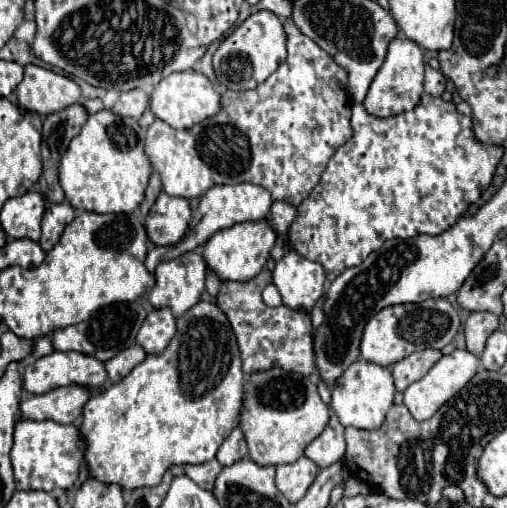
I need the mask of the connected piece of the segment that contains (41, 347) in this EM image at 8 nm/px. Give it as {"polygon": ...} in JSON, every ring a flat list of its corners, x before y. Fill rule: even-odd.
{"polygon":[[44,335,44,337,38,337,36,343,34,343,34,349,32,349,32,357,34,359,40,359,42,355,50,355,54,351,52,343,50,343,50,337]]}

